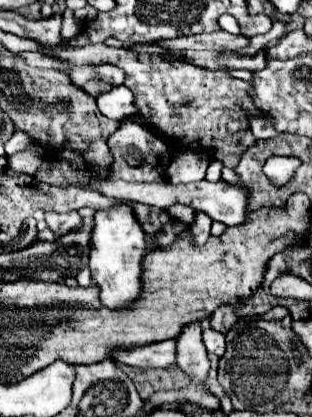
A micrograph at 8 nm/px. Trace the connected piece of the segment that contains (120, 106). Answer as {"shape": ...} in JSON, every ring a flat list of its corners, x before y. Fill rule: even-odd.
{"shape":[[118,86,116,90,102,94,98,98,98,108,106,118,112,118,112,120,136,118,138,124,148,128,148,122,140,116,140,110,134,104,134,94,126,86]]}

